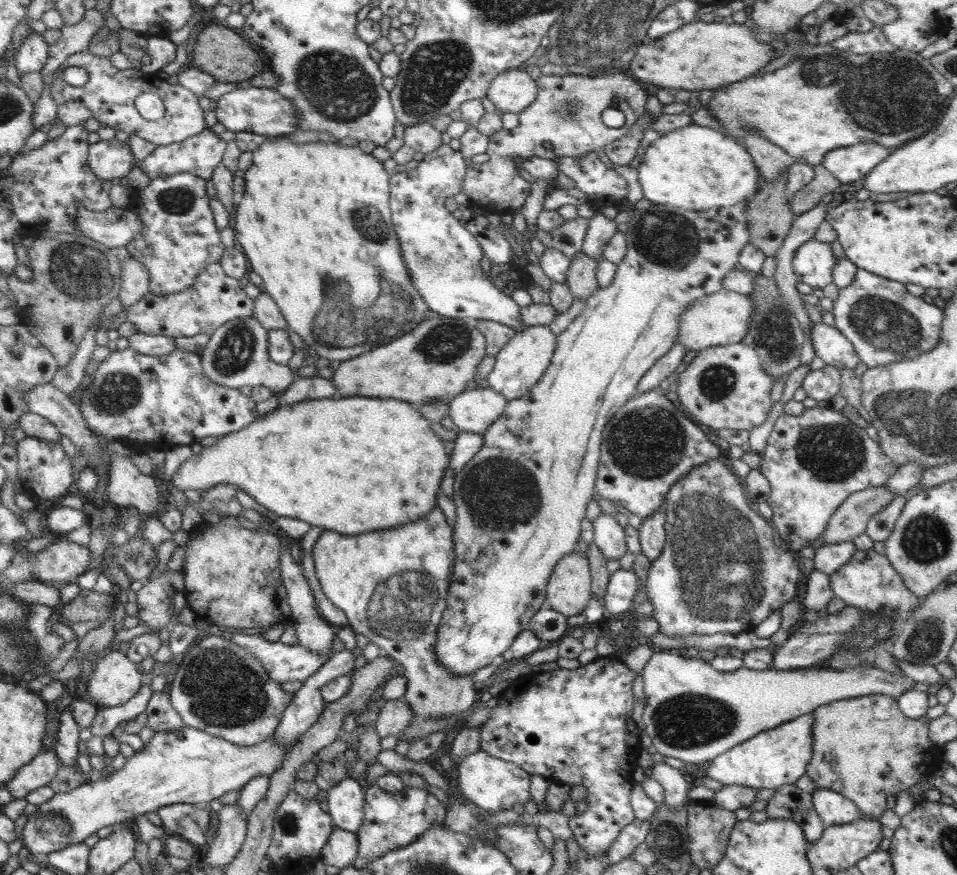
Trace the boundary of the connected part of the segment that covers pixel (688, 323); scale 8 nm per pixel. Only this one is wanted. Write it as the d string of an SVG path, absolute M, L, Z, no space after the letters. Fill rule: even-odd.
M726 288L706 294L692 302L680 318L676 342L684 345L686 350L699 351L711 346L724 346L728 343L740 343L748 334L748 326L754 314L754 301L750 295L740 294Z

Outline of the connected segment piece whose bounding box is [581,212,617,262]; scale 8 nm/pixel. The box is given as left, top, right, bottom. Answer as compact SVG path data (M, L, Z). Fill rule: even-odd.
M597 212L588 220L588 228L581 252L596 262L603 260L605 246L616 231L617 224L614 219L607 218Z

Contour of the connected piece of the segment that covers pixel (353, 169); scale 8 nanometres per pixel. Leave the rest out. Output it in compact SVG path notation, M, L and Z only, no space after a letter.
M276 135L274 138L262 143L258 148L252 151L253 163L248 170L241 173L244 177L245 192L240 204L235 205L236 212L234 216L233 230L235 231L235 240L237 247L245 255L249 262L249 268L252 269L263 280L263 292L266 292L276 304L280 307L288 327L292 332L296 332L310 348L314 348L318 357L328 358L328 360L347 361L348 359L360 356L365 352L384 346L384 342L392 342L400 338L403 334L408 334L408 330L416 328L424 320L424 314L428 312L428 305L422 299L418 289L412 283L412 275L408 273L408 267L402 260L402 250L400 241L396 237L391 219L391 210L389 205L391 188L388 172L384 170L383 163L376 160L372 154L362 152L359 147L343 146L334 142L309 142L294 143L286 135Z

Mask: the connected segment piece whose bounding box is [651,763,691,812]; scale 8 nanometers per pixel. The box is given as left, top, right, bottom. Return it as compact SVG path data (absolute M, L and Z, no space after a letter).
M656 763L651 767L652 777L656 779L665 790L664 804L668 806L668 810L676 812L678 808L682 808L689 800L689 789L691 784L688 784L681 774L680 769L674 768L666 763Z

